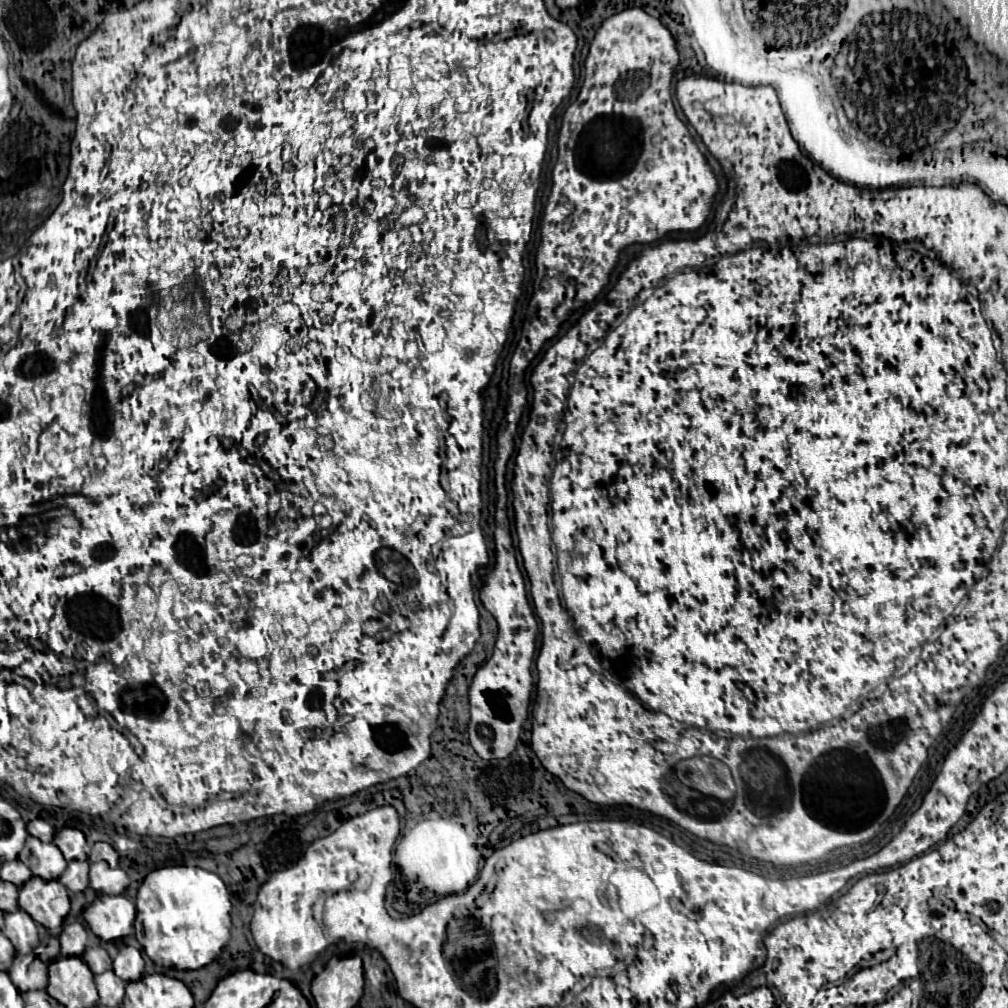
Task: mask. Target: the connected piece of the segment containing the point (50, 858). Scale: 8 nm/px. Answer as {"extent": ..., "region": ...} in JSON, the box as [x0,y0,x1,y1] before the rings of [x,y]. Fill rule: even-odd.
{"extent":[18,837,66,879],"region":[[[28,837],[24,849],[20,851],[18,859],[30,867],[32,875],[42,879],[58,879],[66,869],[66,859],[62,851],[54,843],[42,843],[36,837]]]}

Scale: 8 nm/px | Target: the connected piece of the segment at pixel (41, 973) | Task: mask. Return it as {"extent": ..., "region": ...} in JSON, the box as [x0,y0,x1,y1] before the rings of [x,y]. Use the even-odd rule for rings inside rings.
{"extent":[8,955,48,993],"region":[[[16,955],[8,975],[20,993],[32,989],[46,989],[48,965],[42,963],[36,955]]]}

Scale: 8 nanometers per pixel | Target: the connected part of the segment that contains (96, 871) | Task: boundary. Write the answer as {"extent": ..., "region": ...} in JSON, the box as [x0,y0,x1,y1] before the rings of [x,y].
{"extent":[90,863,128,895],"region":[[[92,863],[90,865],[90,887],[106,893],[106,895],[122,895],[128,887],[128,875],[116,867],[112,869],[108,863]]]}

